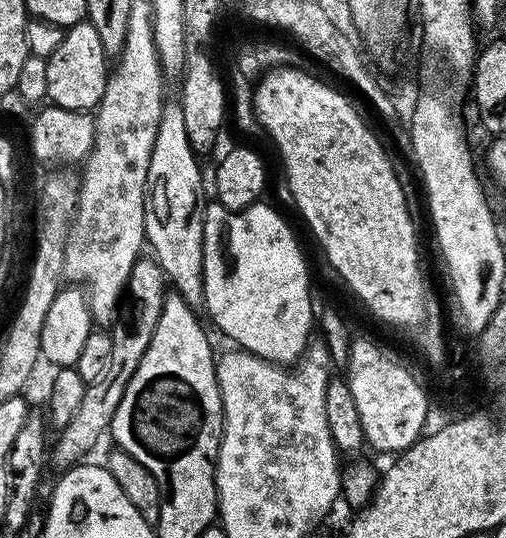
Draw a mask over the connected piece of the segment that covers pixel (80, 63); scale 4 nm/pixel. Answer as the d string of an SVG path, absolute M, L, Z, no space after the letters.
M84 20L73 25L62 36L63 40L48 55L45 63L48 101L59 105L61 109L92 111L101 103L109 73L109 64L99 34L88 20Z

